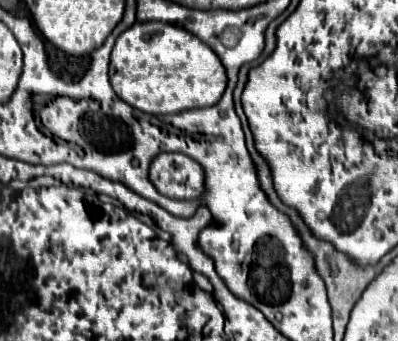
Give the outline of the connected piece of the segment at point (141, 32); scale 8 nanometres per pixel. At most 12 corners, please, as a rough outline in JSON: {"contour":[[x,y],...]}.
{"contour":[[180,25],[116,39],[110,83],[168,115],[216,105],[228,77]]}

